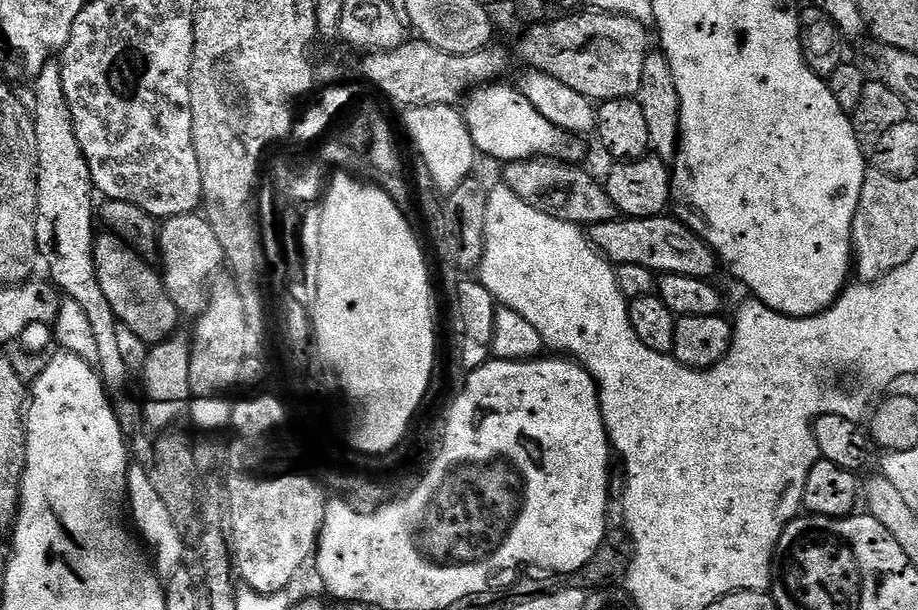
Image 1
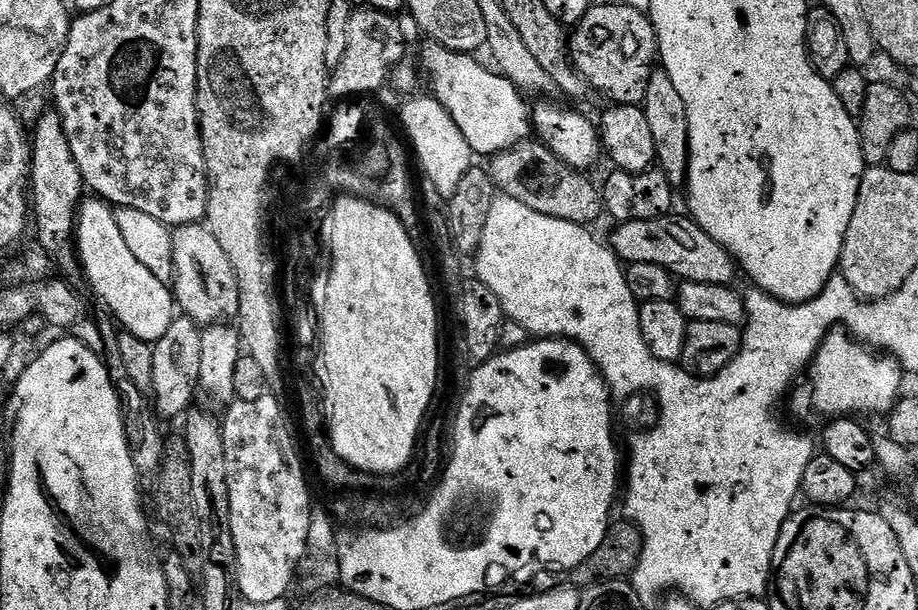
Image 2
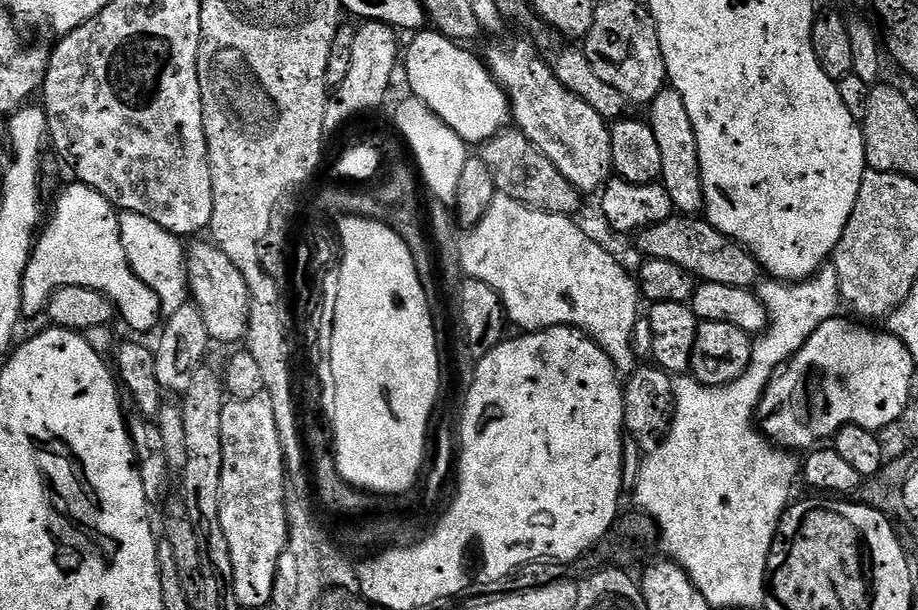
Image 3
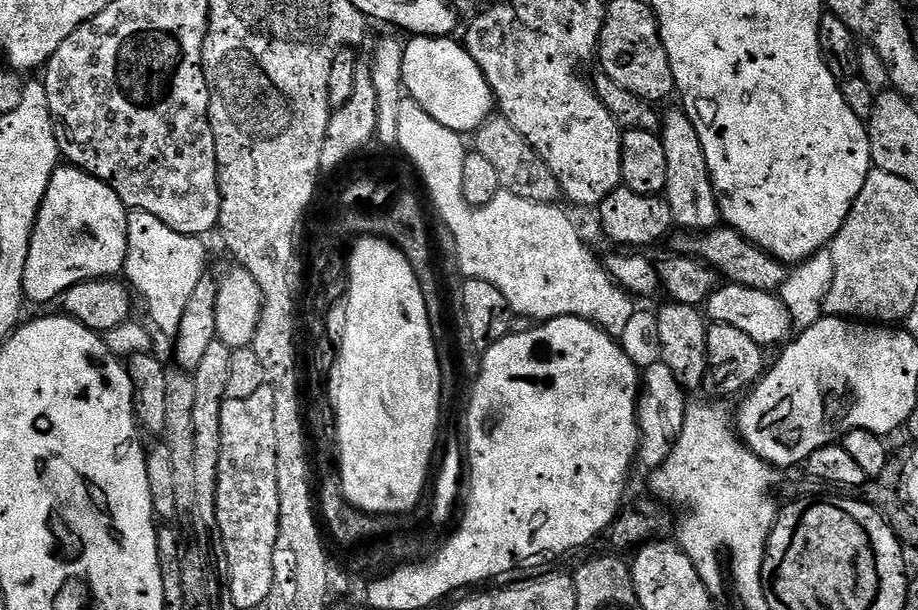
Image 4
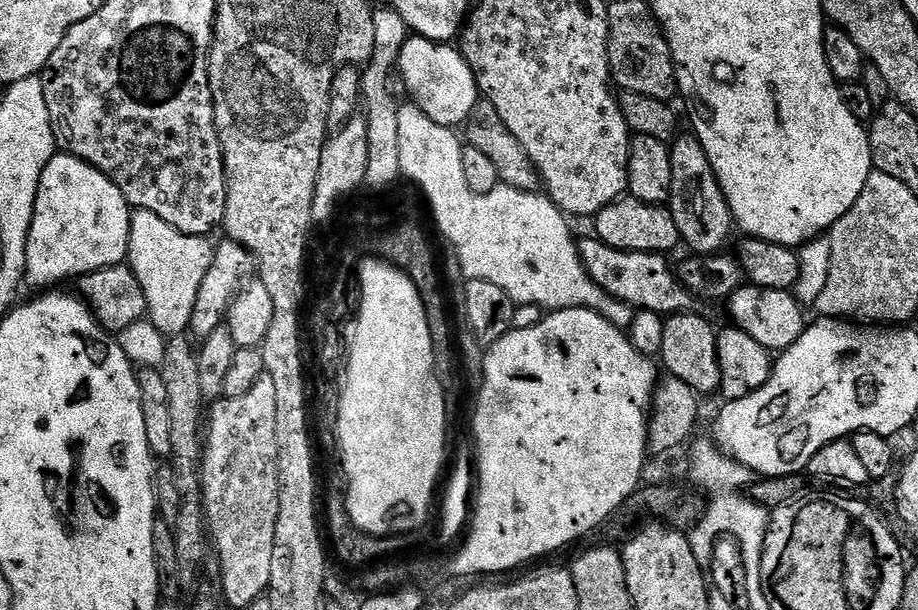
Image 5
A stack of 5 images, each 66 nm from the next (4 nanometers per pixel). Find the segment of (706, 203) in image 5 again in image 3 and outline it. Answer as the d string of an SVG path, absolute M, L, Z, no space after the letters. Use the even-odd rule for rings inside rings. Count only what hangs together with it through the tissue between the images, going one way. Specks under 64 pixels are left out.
M665 86L651 104L647 105L646 122L654 130L654 138L658 141L658 150L662 153L662 174L666 194L670 194L670 202L677 213L696 216L704 210L704 187L700 178L700 159L698 158L698 142L694 134L694 122L690 122L690 114L686 114L686 102L682 102L682 94L670 86Z

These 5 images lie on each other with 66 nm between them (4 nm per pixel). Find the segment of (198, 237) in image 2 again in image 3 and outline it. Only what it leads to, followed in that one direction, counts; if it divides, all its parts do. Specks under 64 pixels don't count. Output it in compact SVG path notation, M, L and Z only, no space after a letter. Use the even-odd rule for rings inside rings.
M215 243L196 244L187 249L188 257L188 290L195 307L200 309L206 322L208 335L213 341L221 340L224 344L236 344L248 334L250 318L250 290L242 270L226 258L226 254Z

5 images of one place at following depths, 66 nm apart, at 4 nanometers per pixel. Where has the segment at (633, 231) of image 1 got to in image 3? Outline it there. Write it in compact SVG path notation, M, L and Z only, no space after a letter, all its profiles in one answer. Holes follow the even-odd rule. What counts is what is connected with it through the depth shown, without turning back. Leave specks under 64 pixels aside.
M674 214L666 222L658 222L654 226L644 228L638 233L641 257L653 260L662 258L662 262L674 262L674 266L682 266L697 281L709 284L719 282L721 286L738 286L755 289L761 283L762 269L753 256L741 244L726 238L707 219L696 216Z

